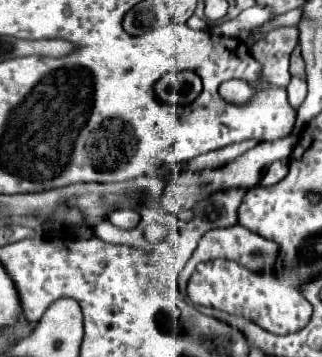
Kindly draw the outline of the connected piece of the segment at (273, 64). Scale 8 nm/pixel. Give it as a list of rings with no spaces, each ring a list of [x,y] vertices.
[[[279,26],[267,32],[249,52],[263,66],[263,82],[279,88],[287,88],[289,76],[289,54],[299,42],[297,26]]]

